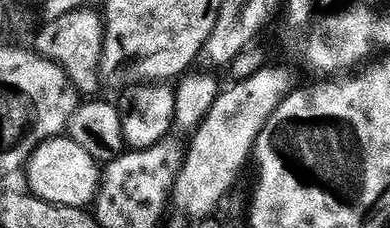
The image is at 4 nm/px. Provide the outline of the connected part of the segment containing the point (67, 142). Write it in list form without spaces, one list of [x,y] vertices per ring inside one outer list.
[[[57,137],[40,142],[33,150],[24,174],[26,174],[25,182],[28,184],[30,194],[35,195],[37,199],[61,207],[83,209],[89,208],[98,198],[104,176],[100,170],[100,163],[71,137]]]

